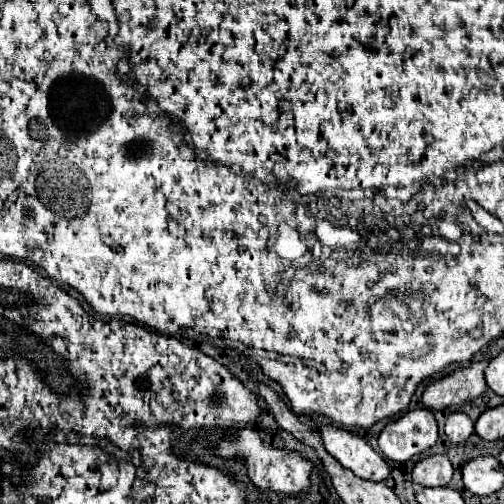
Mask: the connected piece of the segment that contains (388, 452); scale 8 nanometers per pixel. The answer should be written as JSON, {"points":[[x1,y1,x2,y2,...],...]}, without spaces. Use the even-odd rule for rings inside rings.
{"points":[[429,409,409,411,401,419,389,423,379,435,381,453,395,463,405,463,431,449,435,443,437,421]]}

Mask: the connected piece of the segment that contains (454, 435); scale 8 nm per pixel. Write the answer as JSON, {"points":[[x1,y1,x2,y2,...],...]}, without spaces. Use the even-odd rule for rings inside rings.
{"points":[[451,413,445,423,445,435,451,443,465,443,473,435,473,421,465,413]]}

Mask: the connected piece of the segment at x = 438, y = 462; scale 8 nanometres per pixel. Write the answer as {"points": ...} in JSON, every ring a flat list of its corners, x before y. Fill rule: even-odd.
{"points":[[429,455,413,467,413,483,421,487,447,487,453,477,453,465,445,455]]}

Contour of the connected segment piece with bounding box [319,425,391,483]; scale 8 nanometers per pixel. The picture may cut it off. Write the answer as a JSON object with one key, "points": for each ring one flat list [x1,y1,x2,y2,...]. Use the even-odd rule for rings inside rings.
{"points":[[321,425,319,433,325,449,357,477,381,483,391,475,387,461,379,453,375,453,361,437,355,437,349,431,335,429,331,425]]}

